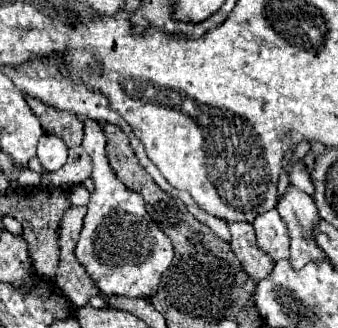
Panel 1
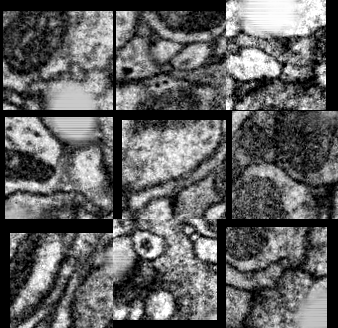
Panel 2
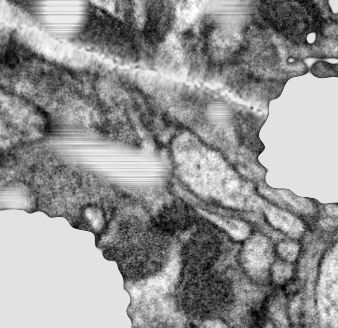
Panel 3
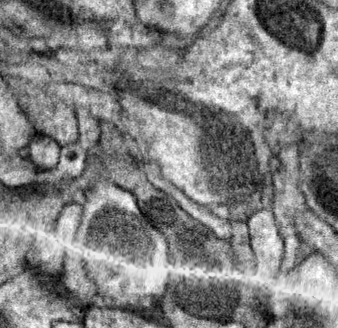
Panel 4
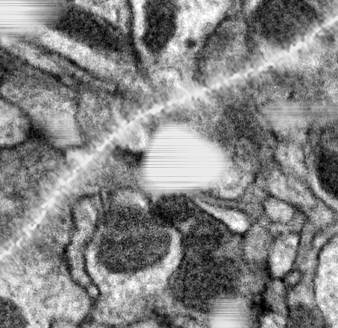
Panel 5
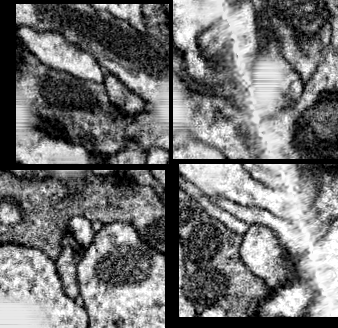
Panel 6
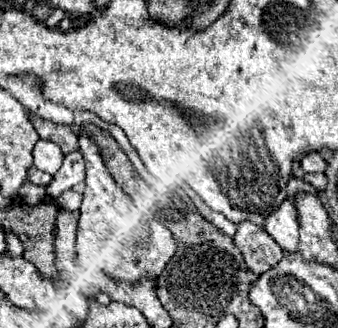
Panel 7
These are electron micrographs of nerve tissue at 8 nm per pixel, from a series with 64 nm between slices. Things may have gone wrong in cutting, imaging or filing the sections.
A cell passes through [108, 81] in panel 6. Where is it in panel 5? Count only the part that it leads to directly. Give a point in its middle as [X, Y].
[94, 114]

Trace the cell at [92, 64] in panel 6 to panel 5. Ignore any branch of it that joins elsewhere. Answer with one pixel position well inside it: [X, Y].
[14, 48]

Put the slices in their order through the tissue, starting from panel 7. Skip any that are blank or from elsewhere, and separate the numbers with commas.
7, 1, 4, 2, 5, 3, 6

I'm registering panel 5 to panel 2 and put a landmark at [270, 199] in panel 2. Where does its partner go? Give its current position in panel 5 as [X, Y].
[147, 254]

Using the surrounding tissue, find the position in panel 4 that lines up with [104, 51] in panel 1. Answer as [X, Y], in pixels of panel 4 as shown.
[98, 50]

